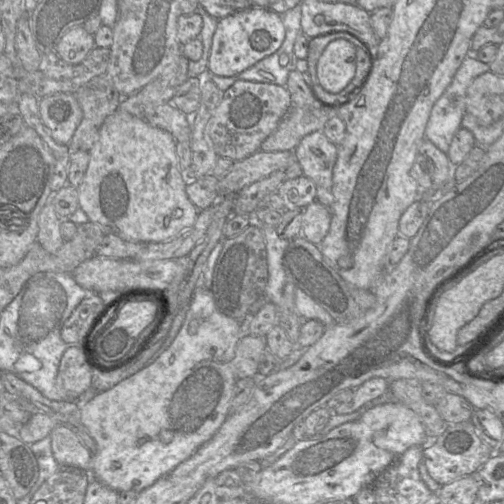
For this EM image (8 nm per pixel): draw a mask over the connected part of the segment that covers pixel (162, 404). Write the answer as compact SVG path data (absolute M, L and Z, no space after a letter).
M197 288L191 299L185 320L171 345L149 366L124 379L112 388L96 393L88 402L80 406L80 422L97 445L96 452L92 455L91 469L89 471L91 477L117 492L132 490L140 493L161 477L171 472L181 462L188 459L199 447L208 442L230 414L230 401L237 381L232 360L235 356L236 345L244 335L249 335L246 333L246 323L240 323L221 313L216 307L211 291L207 288Z

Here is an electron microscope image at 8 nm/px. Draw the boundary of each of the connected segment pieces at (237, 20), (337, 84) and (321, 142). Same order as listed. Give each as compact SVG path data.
M262 8L236 11L218 19L208 60L208 71L222 77L236 76L273 54L282 45L285 28L279 14Z
M344 39L330 42L317 62L317 80L329 93L340 93L356 71L356 46Z
M316 131L305 136L294 150L303 175L316 186L316 201L330 208L333 203L333 168L338 156L337 145Z

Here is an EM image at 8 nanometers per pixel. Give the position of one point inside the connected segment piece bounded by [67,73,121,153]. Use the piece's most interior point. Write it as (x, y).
(98, 98)

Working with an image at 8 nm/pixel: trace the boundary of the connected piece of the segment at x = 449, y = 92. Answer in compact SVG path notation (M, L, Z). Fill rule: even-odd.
M469 54L462 61L451 83L433 105L425 128L425 137L446 153L456 131L462 127L466 91L479 75L490 71L489 64Z

